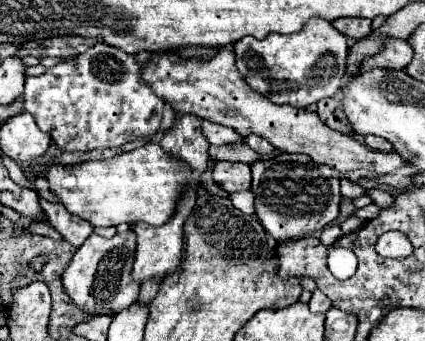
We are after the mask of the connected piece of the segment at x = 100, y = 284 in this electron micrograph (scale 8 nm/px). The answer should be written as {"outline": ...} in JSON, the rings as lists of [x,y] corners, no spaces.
{"outline":[[[134,231],[116,233],[112,239],[92,235],[72,257],[72,263],[64,271],[64,287],[72,301],[88,313],[98,311],[122,311],[138,299],[140,283],[132,279],[132,265],[136,255]]]}

